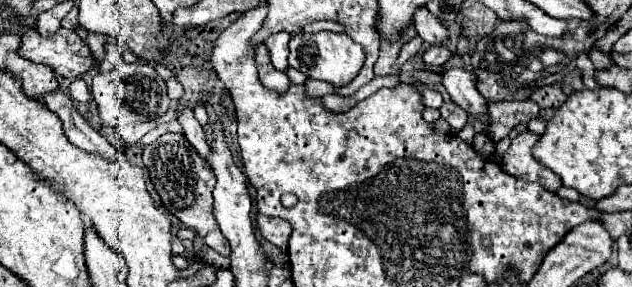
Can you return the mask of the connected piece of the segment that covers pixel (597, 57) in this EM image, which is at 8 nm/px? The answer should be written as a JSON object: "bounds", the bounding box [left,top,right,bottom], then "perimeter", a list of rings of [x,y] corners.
{"bounds":[588,48,612,69],"perimeter":[[[591,48],[588,53],[589,58],[591,59],[595,69],[609,69],[612,64],[610,59],[610,54],[606,55],[597,49]]]}

